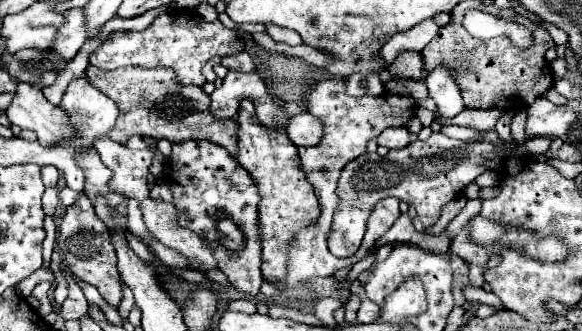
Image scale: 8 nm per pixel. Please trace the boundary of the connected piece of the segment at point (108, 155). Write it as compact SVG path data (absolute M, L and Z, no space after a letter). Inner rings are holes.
M97 138L95 150L101 156L101 162L113 170L115 178L111 180L111 188L141 202L149 198L149 166L151 166L151 150L129 150L127 146L113 142L111 138Z

